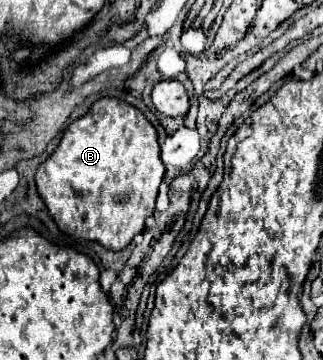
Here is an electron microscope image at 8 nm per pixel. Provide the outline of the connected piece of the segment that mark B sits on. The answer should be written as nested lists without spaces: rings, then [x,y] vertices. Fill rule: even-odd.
[[[101,97],[83,117],[65,129],[53,155],[39,165],[35,183],[51,217],[63,231],[71,237],[99,241],[105,249],[121,251],[137,233],[145,229],[145,217],[153,215],[155,197],[163,175],[165,167],[159,159],[159,135],[155,127],[137,107],[113,97]]]

